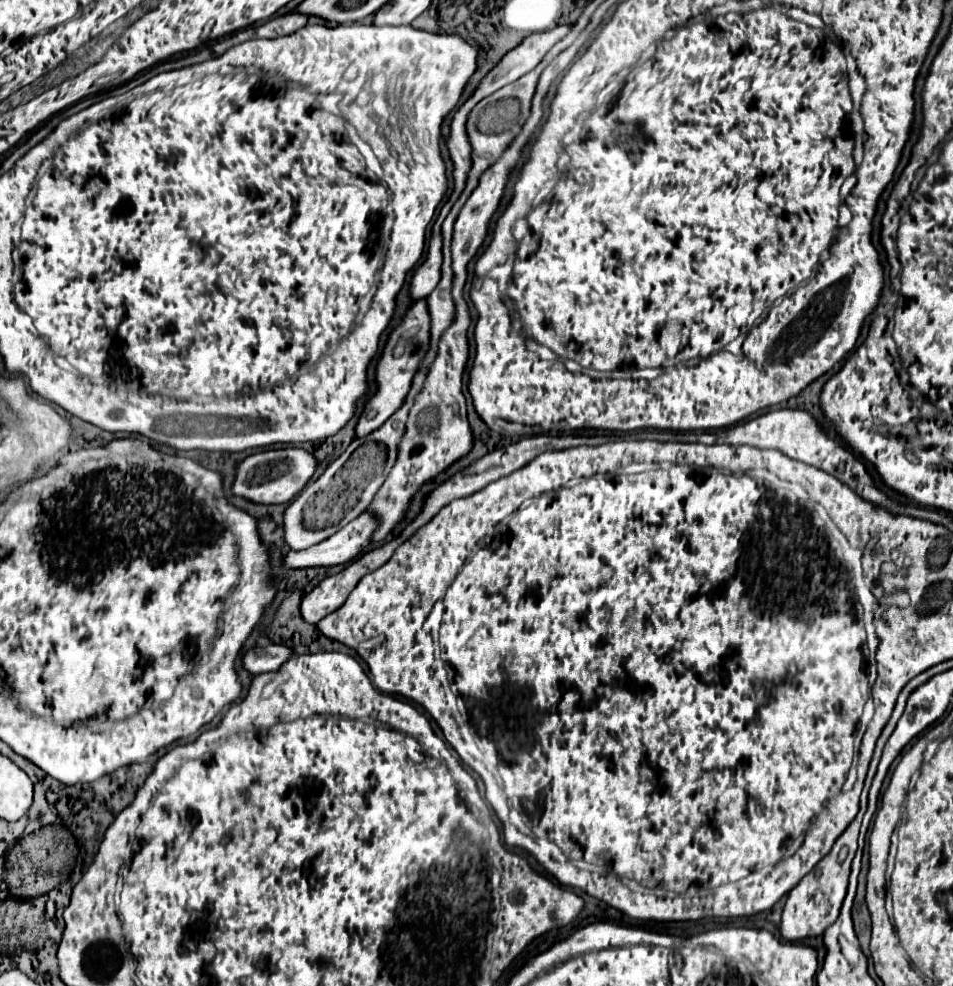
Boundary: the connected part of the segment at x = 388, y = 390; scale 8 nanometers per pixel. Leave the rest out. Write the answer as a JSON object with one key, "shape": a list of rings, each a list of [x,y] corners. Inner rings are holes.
{"shape":[[[421,299],[421,301],[415,301],[407,309],[401,323],[387,337],[383,355],[377,361],[377,369],[375,369],[377,391],[373,397],[367,399],[367,403],[359,415],[359,421],[355,427],[355,437],[365,437],[371,431],[379,429],[401,407],[401,403],[403,403],[403,399],[411,387],[411,379],[419,367],[419,361],[427,353],[427,347],[429,347],[429,313],[427,313],[425,299]]]}

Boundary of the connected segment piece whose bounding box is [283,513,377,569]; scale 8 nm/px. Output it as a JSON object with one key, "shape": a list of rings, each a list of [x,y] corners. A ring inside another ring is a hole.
{"shape":[[[363,513],[329,539],[305,551],[289,551],[283,557],[283,567],[309,569],[309,567],[333,567],[349,563],[369,545],[375,527],[377,521],[371,517],[371,513]]]}

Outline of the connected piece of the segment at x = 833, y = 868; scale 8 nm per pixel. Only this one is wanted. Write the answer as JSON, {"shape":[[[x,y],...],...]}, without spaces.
{"shape":[[[841,835],[833,849],[823,857],[811,873],[807,873],[801,883],[789,893],[779,933],[787,941],[801,941],[807,937],[817,937],[821,935],[839,915],[841,903],[847,893],[847,881],[849,881],[849,871],[851,871],[851,861],[857,851],[857,835]]]}

